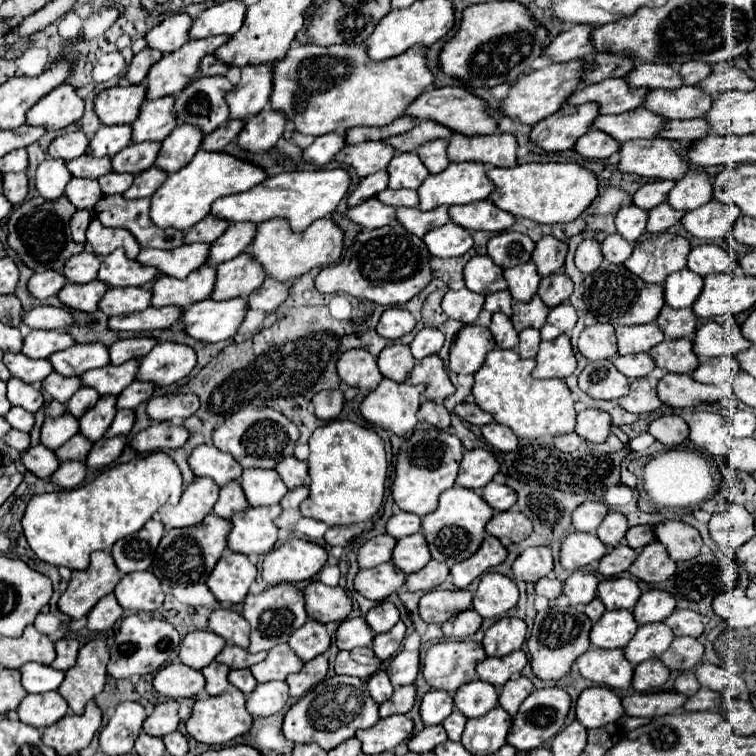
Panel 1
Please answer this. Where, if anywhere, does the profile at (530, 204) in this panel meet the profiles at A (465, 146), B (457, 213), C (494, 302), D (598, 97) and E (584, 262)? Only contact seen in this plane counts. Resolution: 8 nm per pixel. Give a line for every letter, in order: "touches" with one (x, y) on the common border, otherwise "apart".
A: touches (501, 167)
B: touches (500, 209)
C: apart
D: apart
E: apart

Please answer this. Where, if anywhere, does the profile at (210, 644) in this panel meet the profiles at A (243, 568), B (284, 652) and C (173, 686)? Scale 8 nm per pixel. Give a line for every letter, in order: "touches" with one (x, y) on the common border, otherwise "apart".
A: apart
B: apart
C: touches (188, 666)

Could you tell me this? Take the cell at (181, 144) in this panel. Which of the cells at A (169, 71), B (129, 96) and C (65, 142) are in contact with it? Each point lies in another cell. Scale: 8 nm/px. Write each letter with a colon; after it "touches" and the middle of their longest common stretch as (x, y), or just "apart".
A: apart
B: apart
C: apart

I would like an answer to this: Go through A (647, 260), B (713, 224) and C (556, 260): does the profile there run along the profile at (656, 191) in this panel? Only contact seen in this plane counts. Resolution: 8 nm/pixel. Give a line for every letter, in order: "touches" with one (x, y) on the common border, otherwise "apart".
A: apart
B: apart
C: apart

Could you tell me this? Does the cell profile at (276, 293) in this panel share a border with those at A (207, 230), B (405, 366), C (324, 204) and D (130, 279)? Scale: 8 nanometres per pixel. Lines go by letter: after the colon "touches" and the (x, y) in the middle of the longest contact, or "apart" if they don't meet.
A: apart
B: apart
C: apart
D: apart

